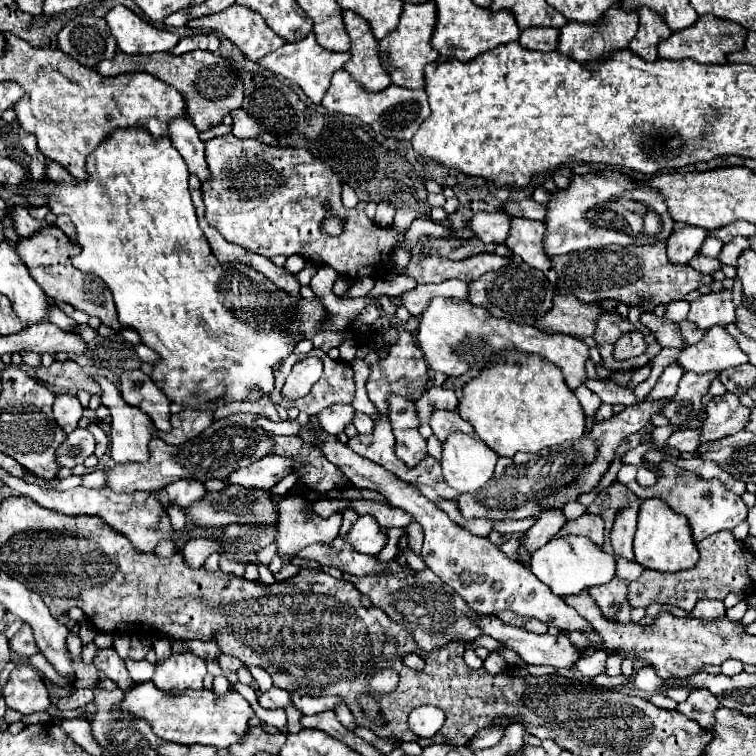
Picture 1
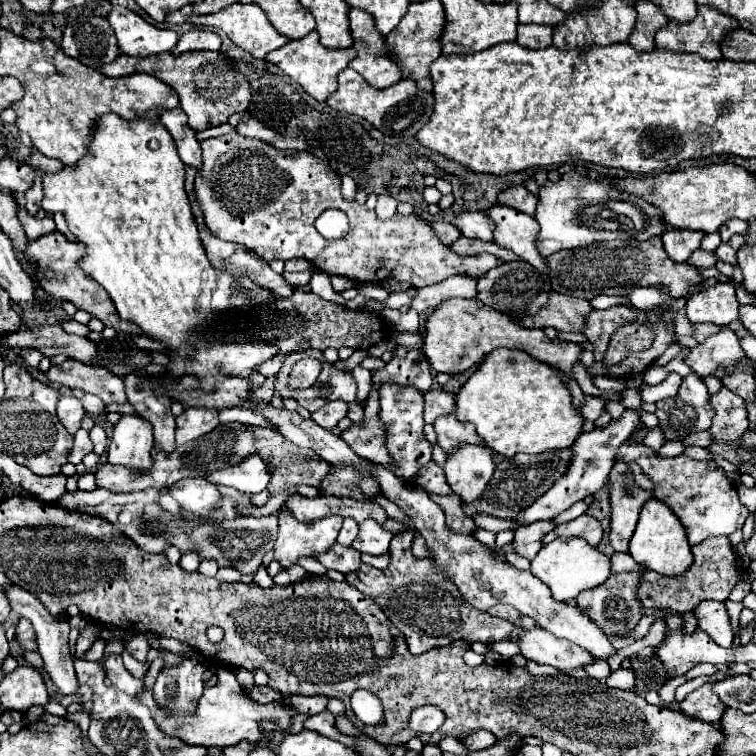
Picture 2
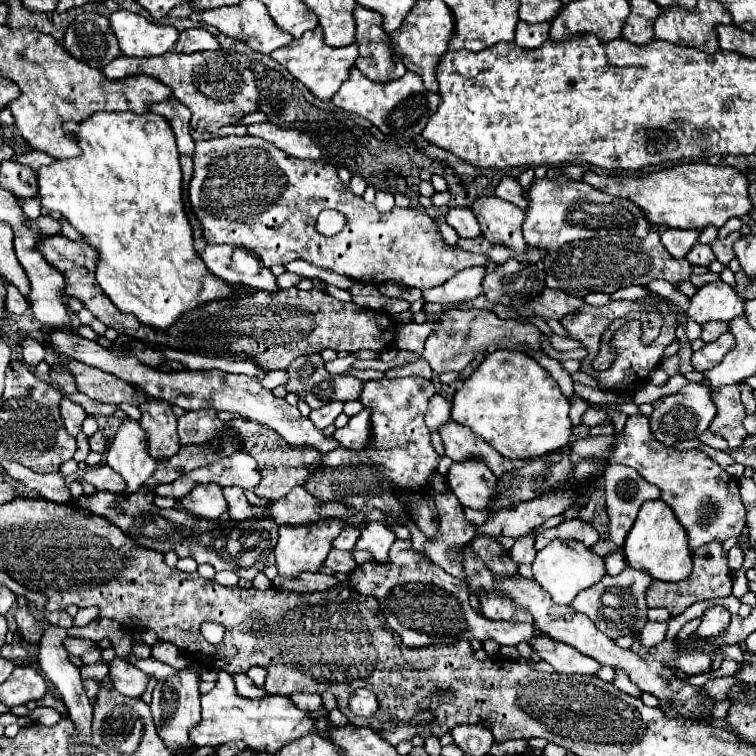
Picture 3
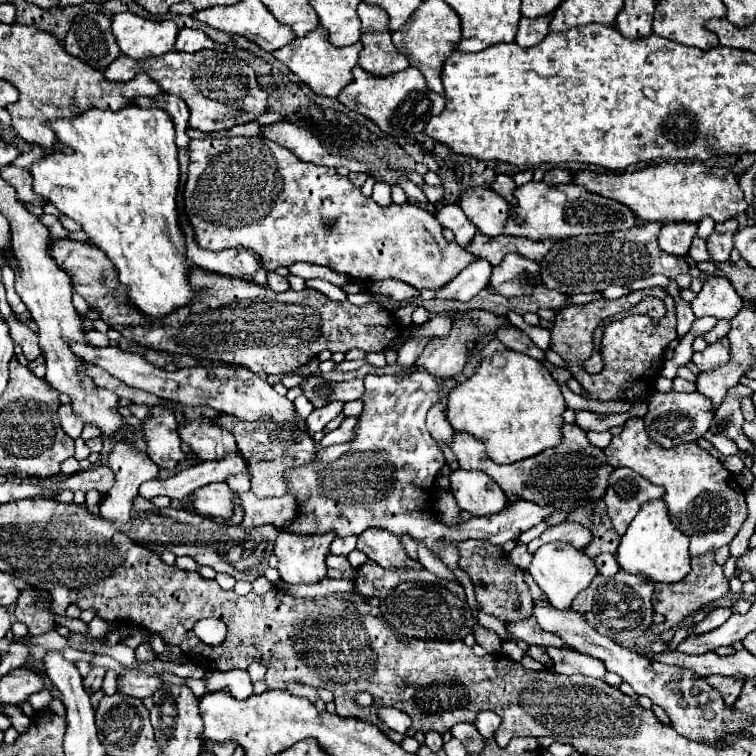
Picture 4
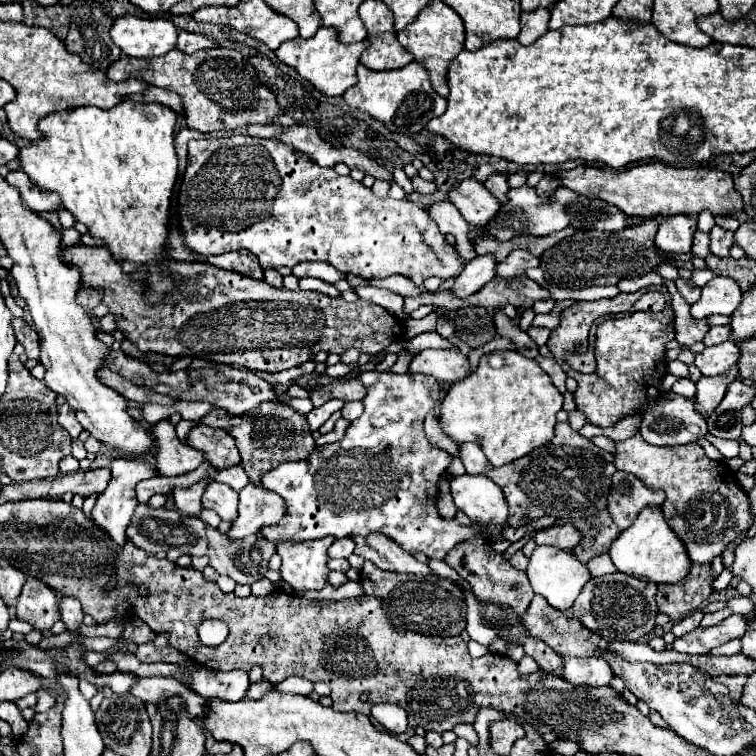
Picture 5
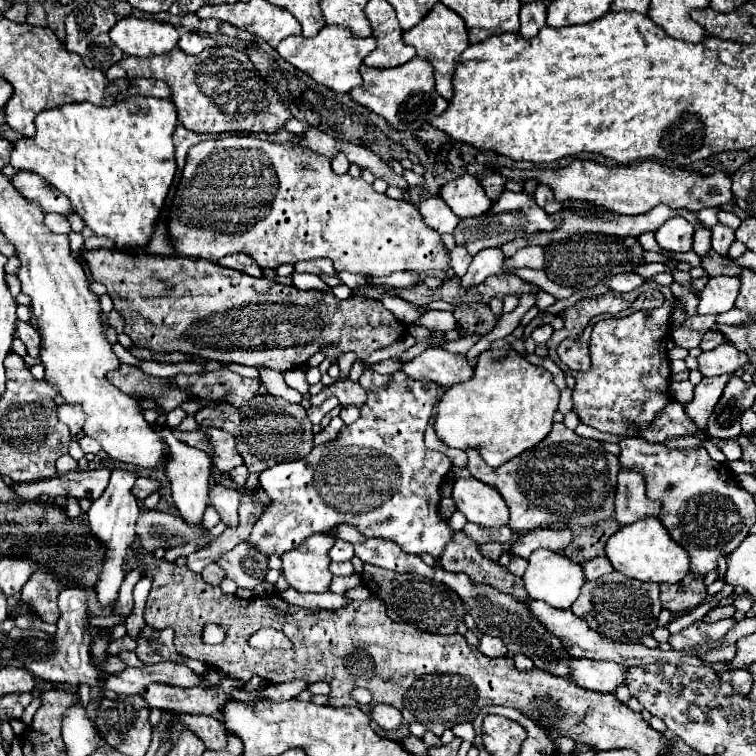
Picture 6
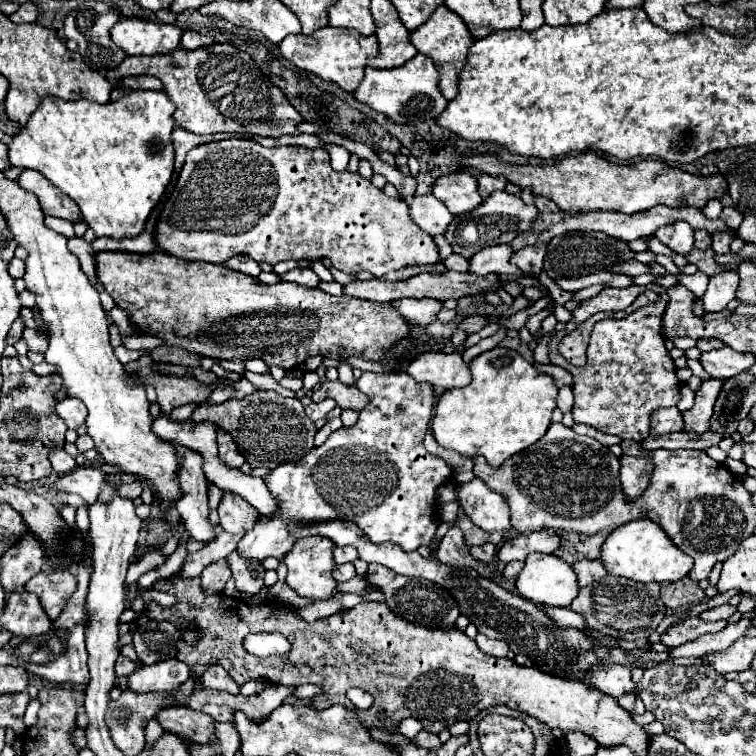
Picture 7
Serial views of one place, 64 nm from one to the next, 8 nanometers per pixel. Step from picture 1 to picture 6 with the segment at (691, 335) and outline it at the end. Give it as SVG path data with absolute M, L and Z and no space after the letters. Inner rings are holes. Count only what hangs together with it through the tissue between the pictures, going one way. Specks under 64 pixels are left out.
M708 330L708 332L704 334L702 342L700 342L700 348L702 348L702 350L712 350L712 348L716 348L716 346L722 344L722 342L724 342L724 334L722 334L720 330Z

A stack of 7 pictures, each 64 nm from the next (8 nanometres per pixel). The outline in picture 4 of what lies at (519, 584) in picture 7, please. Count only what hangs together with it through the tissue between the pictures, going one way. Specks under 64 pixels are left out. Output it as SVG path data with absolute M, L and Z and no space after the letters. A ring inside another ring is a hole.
M548 542L540 546L528 570L536 580L536 584L540 586L540 590L546 594L548 602L560 610L570 608L574 596L584 588L588 588L588 584L592 584L592 580L600 574L596 562L590 556L586 556L578 548L572 548L572 544L564 544L564 542Z

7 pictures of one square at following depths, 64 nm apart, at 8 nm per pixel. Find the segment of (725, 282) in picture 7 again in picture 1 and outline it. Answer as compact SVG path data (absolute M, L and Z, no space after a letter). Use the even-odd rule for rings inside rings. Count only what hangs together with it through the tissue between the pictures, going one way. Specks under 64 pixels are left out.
M722 290L720 294L702 294L698 300L690 302L688 322L692 322L700 330L708 330L712 326L726 326L734 322L734 304L732 292Z

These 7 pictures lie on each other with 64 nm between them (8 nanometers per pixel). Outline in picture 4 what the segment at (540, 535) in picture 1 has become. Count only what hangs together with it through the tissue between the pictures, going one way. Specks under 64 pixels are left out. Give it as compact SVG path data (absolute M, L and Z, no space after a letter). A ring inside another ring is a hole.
M516 544L516 548L510 552L510 558L512 558L512 562L514 562L518 568L526 570L528 564L530 564L530 560L532 560L532 554L528 552L528 546L526 546L526 544Z

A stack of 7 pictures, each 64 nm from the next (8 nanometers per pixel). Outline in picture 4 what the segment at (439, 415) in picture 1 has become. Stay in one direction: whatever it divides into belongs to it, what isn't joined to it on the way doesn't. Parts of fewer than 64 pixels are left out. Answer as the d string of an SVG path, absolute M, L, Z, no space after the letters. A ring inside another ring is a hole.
M566 424L562 428L564 438L560 446L548 448L546 452L540 452L538 456L500 466L496 464L488 454L480 440L474 436L468 436L468 432L454 432L452 444L448 444L462 468L478 468L488 472L492 480L500 484L500 488L506 492L508 500L532 500L540 506L554 504L556 510L568 510L572 506L584 506L586 502L600 500L608 486L608 474L612 472L612 466L608 464L604 452L596 446L592 446L586 438L586 432L578 428L576 424Z

